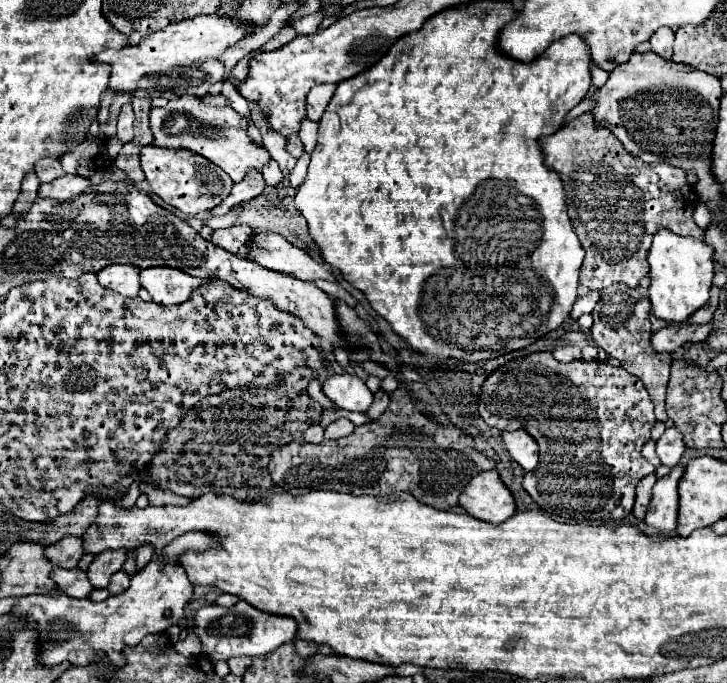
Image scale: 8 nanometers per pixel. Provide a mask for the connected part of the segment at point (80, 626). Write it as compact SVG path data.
M186 533L182 537L178 537L176 541L172 541L170 545L164 547L162 555L166 561L166 565L162 565L162 557L154 555L152 561L136 571L132 575L130 587L120 593L120 595L110 595L106 601L102 603L94 603L90 599L72 599L64 593L50 593L50 595L28 595L28 597L20 597L18 605L12 609L12 613L28 613L28 621L30 623L38 623L38 631L40 631L40 663L42 665L58 665L62 661L70 661L72 665L88 665L90 661L94 661L100 655L108 655L112 667L120 667L124 665L122 659L122 649L126 645L138 645L142 641L142 637L146 637L148 633L162 633L168 627L176 625L182 617L184 617L184 609L190 603L190 599L194 597L194 585L188 581L186 571L180 567L180 563L176 561L182 553L186 551L208 551L208 549L218 549L218 537L212 533Z

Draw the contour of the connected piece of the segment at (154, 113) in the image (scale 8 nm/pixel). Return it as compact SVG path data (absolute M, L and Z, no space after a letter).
M180 95L178 99L168 101L164 107L154 107L150 111L150 129L154 133L154 143L160 147L178 147L178 149L190 149L212 163L216 163L220 169L224 169L234 183L242 181L248 171L258 169L262 171L264 165L272 161L268 149L264 145L254 143L248 137L248 119L238 115L232 107L212 107L206 105L196 95Z

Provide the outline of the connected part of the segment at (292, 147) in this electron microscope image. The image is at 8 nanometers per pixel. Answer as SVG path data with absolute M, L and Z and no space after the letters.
M292 135L292 137L286 139L286 151L288 151L292 157L296 157L296 159L304 153L304 145L302 145L302 141L300 141L298 135Z

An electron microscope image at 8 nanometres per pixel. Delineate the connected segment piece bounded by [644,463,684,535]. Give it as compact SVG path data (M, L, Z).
M684 465L672 467L672 471L660 477L652 489L652 501L644 521L664 535L672 535L678 519L678 483L684 475Z

